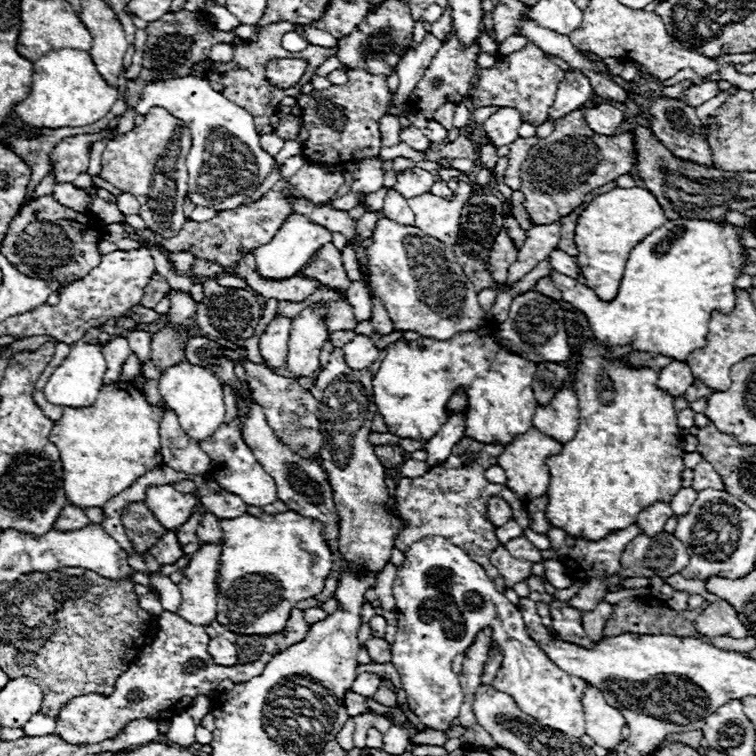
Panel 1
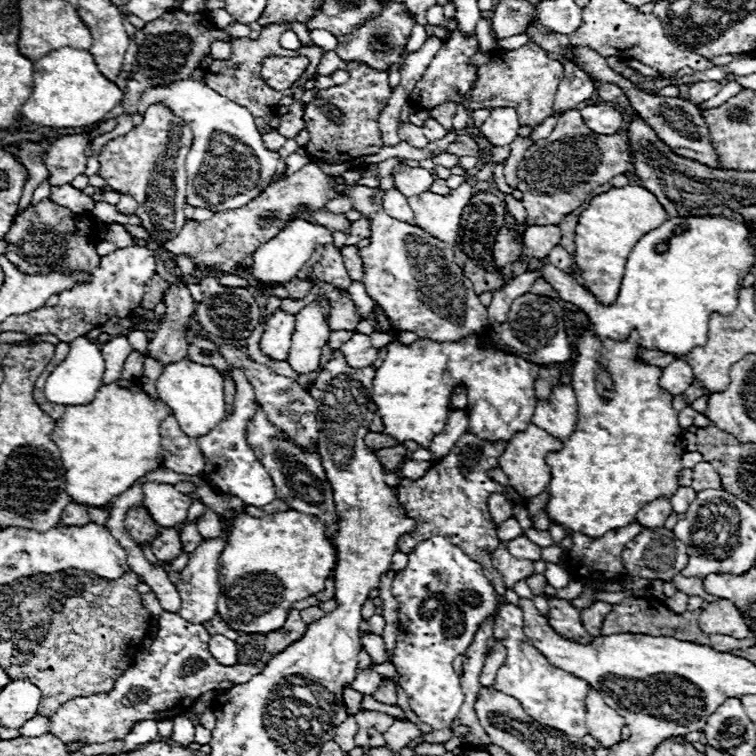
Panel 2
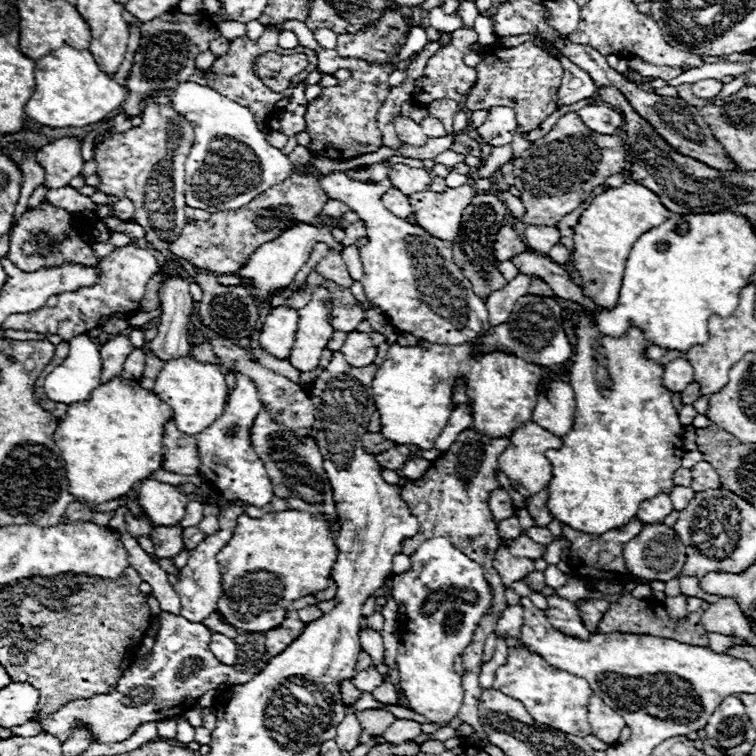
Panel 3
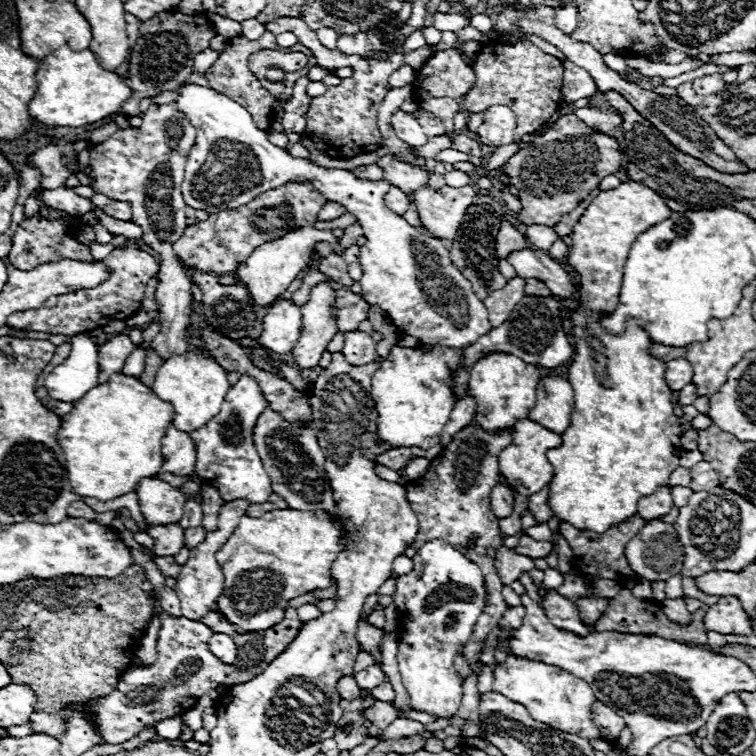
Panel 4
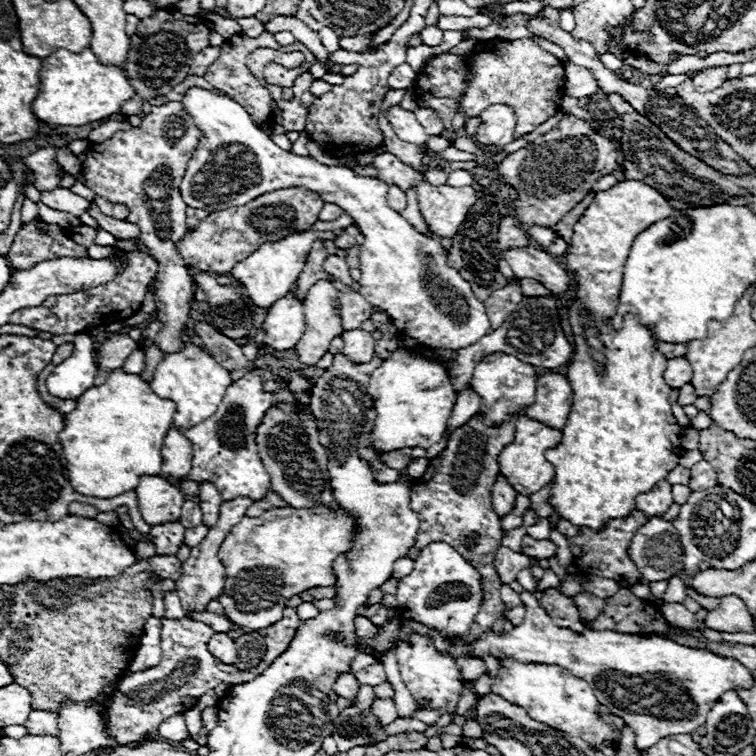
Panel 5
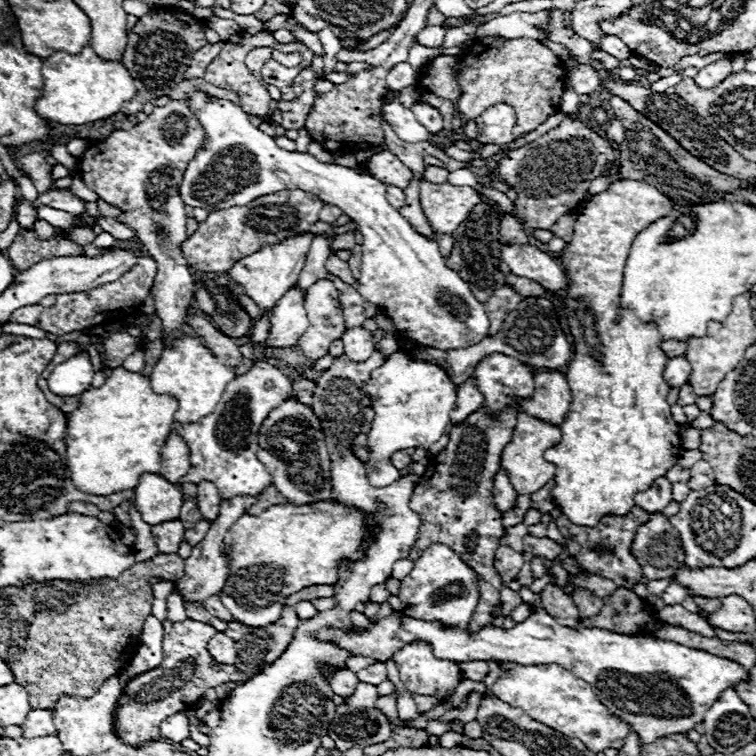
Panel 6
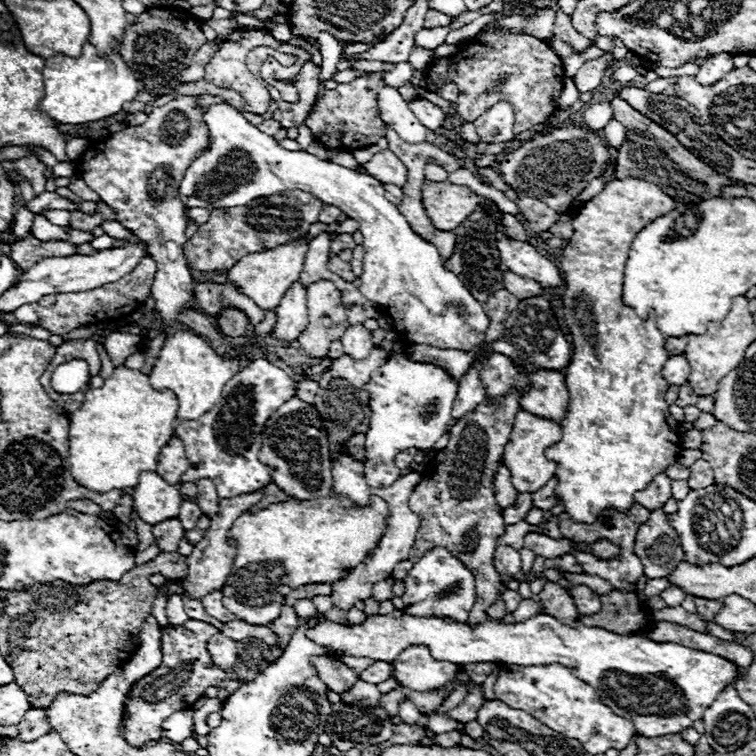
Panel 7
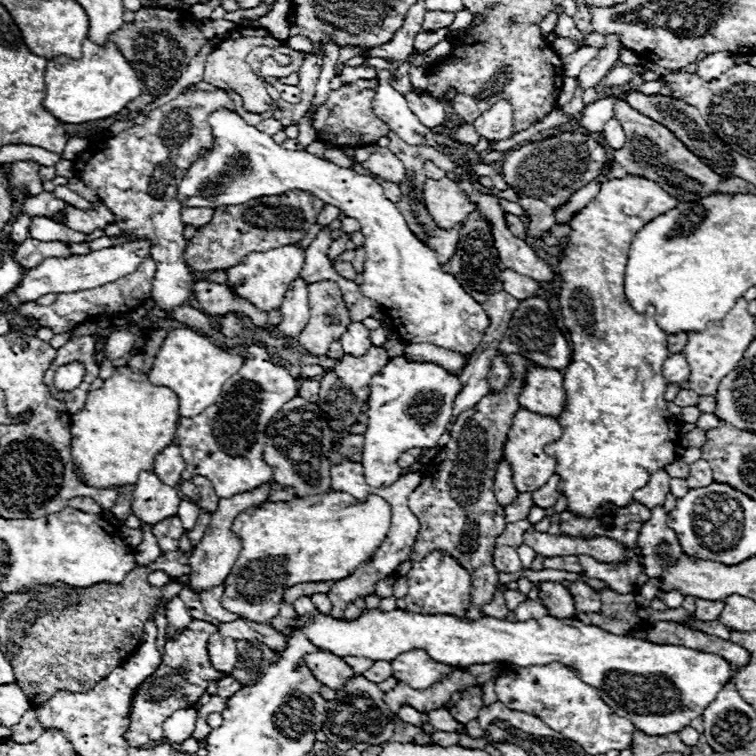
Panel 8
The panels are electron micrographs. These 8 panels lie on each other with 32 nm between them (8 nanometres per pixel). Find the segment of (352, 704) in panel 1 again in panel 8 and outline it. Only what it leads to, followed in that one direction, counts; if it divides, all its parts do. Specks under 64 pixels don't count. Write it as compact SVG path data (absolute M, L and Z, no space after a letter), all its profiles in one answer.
M318 652L312 656L306 656L304 662L308 664L308 668L312 668L312 674L328 688L338 690L344 686L344 682L348 678L354 676L352 668L338 656L330 654L330 652Z

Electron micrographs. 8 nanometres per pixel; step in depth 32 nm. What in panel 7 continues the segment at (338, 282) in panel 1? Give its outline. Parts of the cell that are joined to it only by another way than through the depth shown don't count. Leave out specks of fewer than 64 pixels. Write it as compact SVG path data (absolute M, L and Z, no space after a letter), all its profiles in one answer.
M332 256L332 258L328 260L328 268L330 268L334 274L338 274L340 278L344 278L346 282L354 282L354 280L356 280L356 276L352 274L350 264L344 262L344 260L340 260L338 256Z

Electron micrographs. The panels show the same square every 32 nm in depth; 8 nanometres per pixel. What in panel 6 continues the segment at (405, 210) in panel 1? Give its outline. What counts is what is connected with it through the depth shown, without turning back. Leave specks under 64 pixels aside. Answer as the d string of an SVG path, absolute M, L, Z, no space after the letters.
M388 186L388 192L386 192L386 200L396 208L400 210L404 206L404 192L396 186Z

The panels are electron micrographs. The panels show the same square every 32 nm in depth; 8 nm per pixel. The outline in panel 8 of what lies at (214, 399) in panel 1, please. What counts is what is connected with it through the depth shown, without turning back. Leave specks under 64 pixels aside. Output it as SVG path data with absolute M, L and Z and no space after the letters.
M176 328L164 338L148 378L154 386L166 386L176 392L180 400L180 418L194 418L204 408L216 404L222 384L234 376L242 366L242 356L236 350L220 350L208 336L190 328Z

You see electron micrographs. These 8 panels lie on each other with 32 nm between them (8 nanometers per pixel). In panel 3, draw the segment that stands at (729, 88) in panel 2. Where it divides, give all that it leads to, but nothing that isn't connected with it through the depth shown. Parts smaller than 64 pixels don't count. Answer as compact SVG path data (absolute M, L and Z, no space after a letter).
M741 75L735 78L733 82L724 84L721 92L712 99L712 102L714 103L715 101L716 103L717 100L724 101L726 98L735 94L745 84L745 78L747 78L747 76L748 75Z

